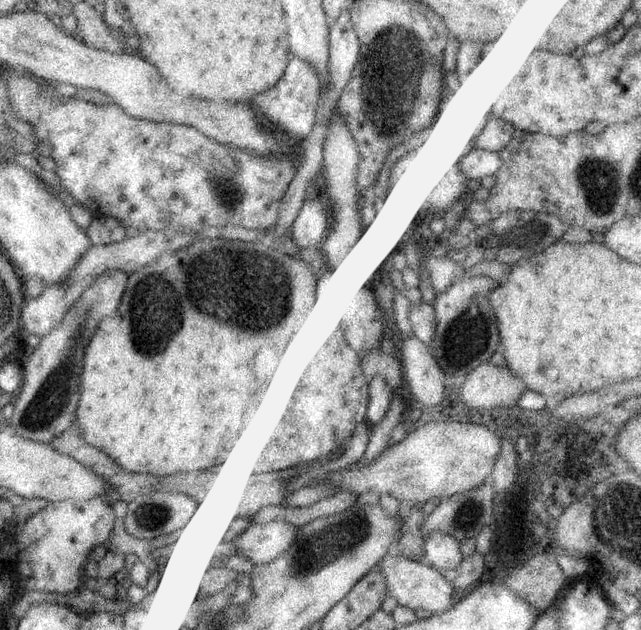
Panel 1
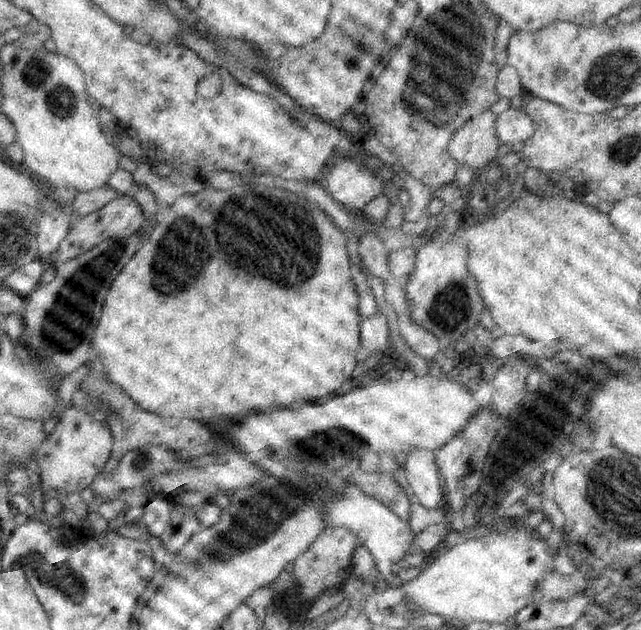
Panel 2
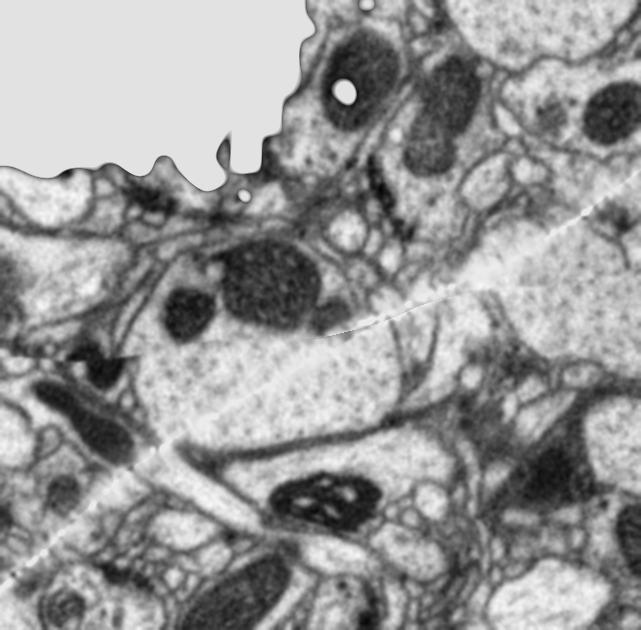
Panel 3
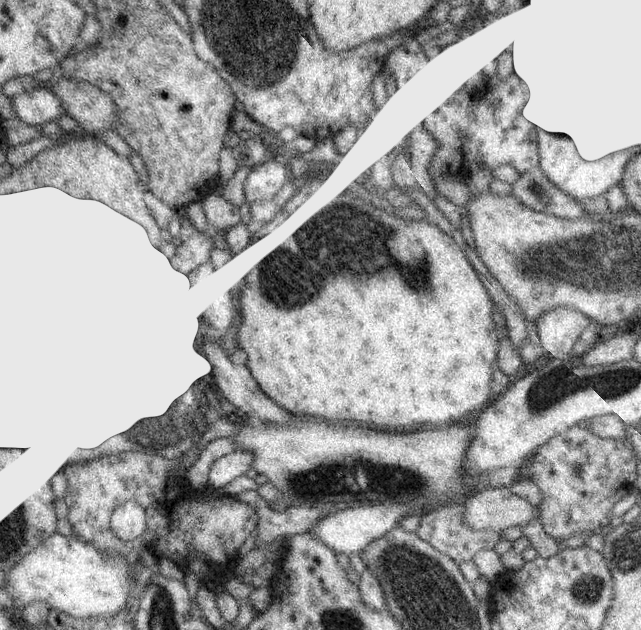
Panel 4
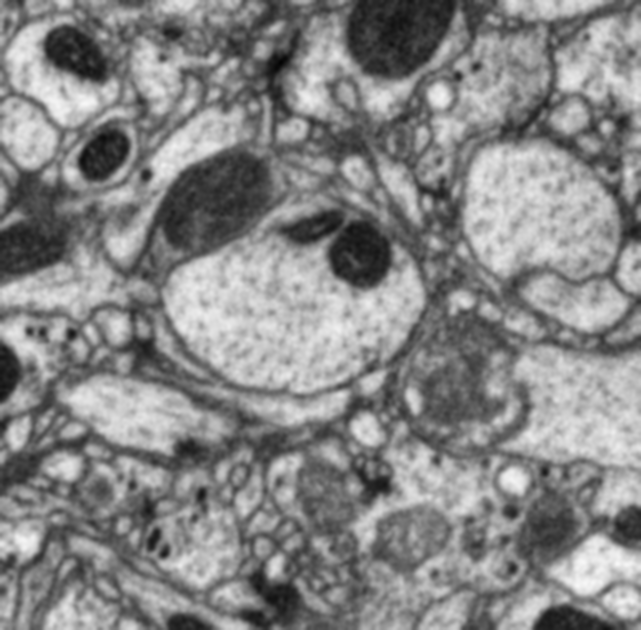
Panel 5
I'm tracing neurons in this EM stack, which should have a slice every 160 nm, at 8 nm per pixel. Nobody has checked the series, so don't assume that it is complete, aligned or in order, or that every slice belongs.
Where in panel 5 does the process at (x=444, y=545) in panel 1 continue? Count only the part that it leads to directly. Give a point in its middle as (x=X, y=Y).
(x=363, y=426)

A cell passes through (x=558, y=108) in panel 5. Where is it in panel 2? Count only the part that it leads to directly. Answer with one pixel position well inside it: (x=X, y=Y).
(x=475, y=143)

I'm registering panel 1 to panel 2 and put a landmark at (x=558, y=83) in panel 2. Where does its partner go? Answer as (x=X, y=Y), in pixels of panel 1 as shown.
(x=539, y=108)

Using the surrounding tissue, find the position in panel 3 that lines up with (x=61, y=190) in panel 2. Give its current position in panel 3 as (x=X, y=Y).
(x=60, y=250)

